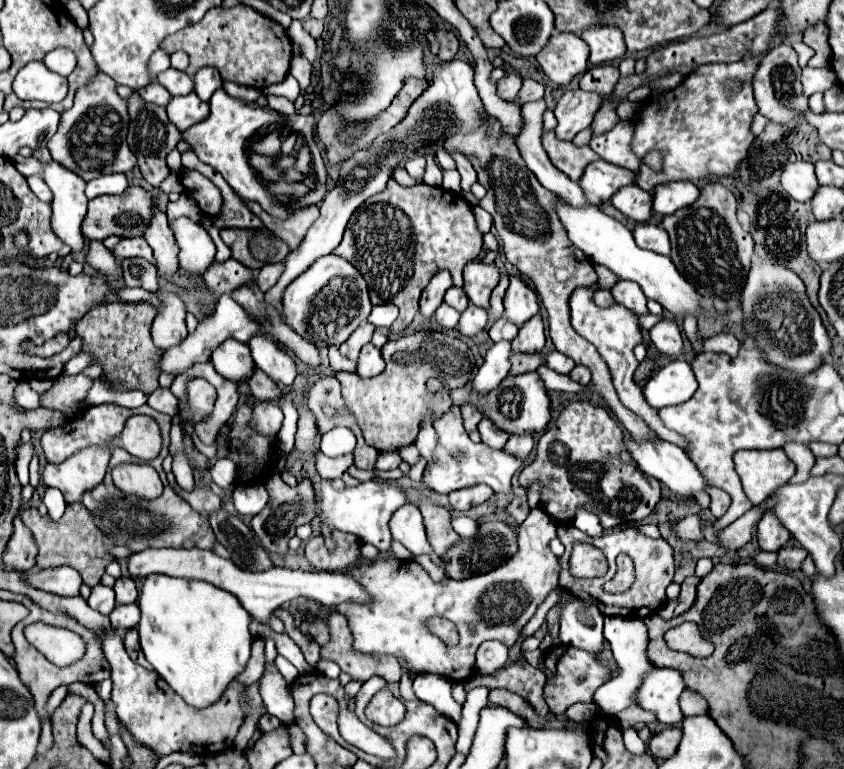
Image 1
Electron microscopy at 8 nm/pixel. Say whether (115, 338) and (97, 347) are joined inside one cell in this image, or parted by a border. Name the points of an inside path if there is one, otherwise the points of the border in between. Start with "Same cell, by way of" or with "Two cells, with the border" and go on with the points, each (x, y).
Same cell, by way of (106, 342)

